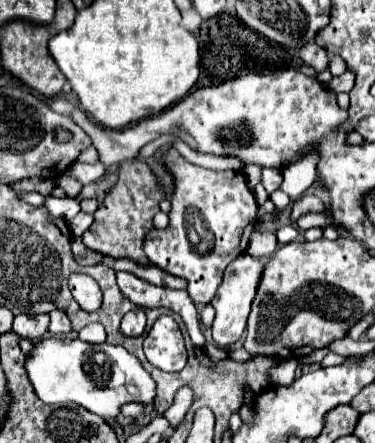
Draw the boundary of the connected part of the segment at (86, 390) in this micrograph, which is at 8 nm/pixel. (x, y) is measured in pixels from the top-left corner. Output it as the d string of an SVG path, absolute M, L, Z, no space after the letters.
M47 336L37 342L35 350L27 356L25 368L29 372L29 380L37 392L37 396L47 404L61 404L61 402L77 402L79 406L87 408L89 412L107 418L117 418L121 414L121 406L129 402L151 404L155 398L155 382L149 372L143 370L141 362L129 354L121 346L113 346L109 342L103 344L87 344L77 336Z

